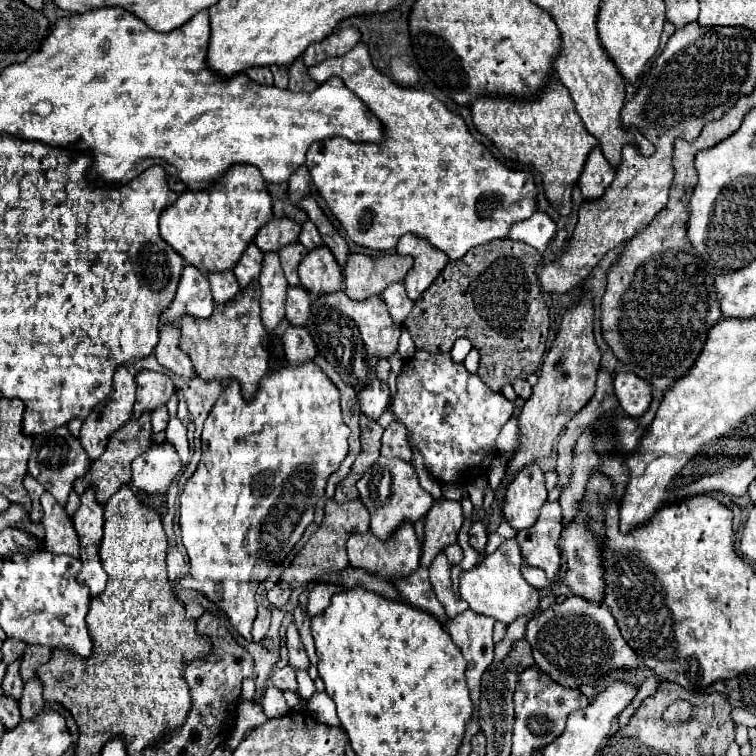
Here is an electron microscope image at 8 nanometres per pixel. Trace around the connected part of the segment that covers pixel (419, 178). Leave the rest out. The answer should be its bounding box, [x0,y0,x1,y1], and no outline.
[307,42,537,260]

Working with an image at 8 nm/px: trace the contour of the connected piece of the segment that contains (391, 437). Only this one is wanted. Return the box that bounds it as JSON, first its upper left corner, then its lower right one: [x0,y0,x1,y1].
[381,420,413,462]

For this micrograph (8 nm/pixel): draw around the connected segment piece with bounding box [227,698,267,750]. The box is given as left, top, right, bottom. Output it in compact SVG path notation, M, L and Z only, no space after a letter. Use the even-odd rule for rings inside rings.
M261 698L251 700L251 702L241 702L239 710L237 710L237 722L235 722L235 730L231 734L231 738L227 740L227 746L231 750L235 750L239 746L239 742L243 740L245 732L249 728L255 728L259 724L263 724L267 720L267 716L261 710Z

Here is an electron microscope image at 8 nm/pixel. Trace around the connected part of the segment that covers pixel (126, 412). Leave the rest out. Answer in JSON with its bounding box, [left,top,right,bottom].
[79,366,135,462]

